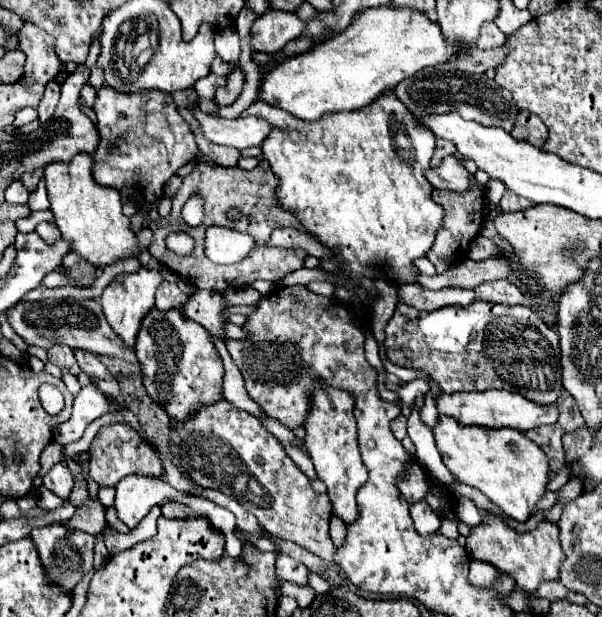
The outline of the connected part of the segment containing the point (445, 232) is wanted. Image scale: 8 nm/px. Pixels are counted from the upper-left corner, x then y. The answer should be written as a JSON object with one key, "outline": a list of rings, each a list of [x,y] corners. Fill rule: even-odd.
{"outline":[[[474,185],[462,193],[448,191],[448,189],[434,189],[432,201],[436,201],[444,209],[444,217],[442,217],[442,225],[440,225],[436,241],[434,241],[434,249],[430,249],[426,253],[426,257],[432,261],[432,265],[436,267],[436,273],[440,275],[450,265],[454,265],[456,261],[460,261],[468,255],[470,241],[474,237],[478,237],[480,227],[486,221],[486,203],[484,203],[484,193],[482,193],[480,185]]]}

